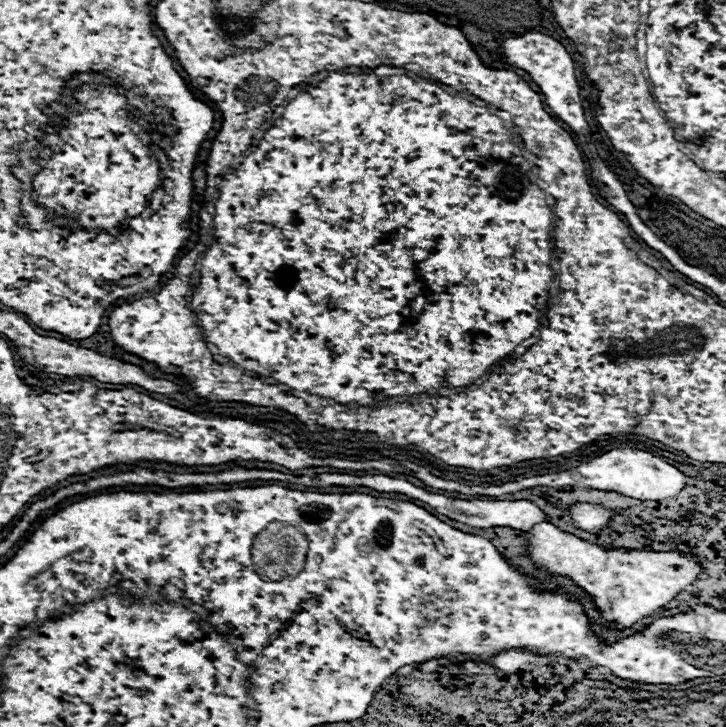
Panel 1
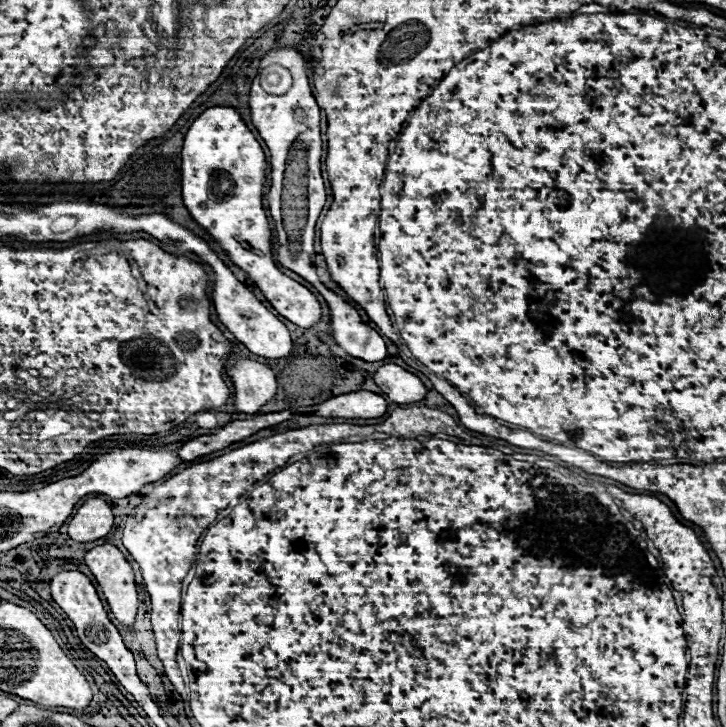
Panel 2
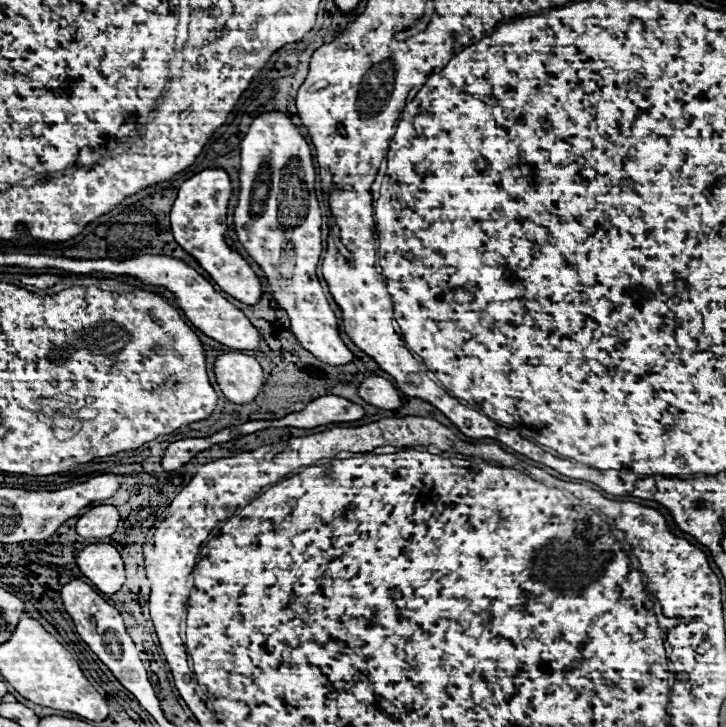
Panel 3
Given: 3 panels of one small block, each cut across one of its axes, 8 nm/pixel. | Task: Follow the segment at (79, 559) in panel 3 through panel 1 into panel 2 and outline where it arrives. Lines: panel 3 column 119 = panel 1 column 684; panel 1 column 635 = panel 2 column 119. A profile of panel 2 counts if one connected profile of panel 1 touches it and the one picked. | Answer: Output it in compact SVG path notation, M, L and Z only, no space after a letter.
M102 544L86 552L86 566L98 580L114 618L122 626L132 626L138 610L134 572L122 552L112 544Z

